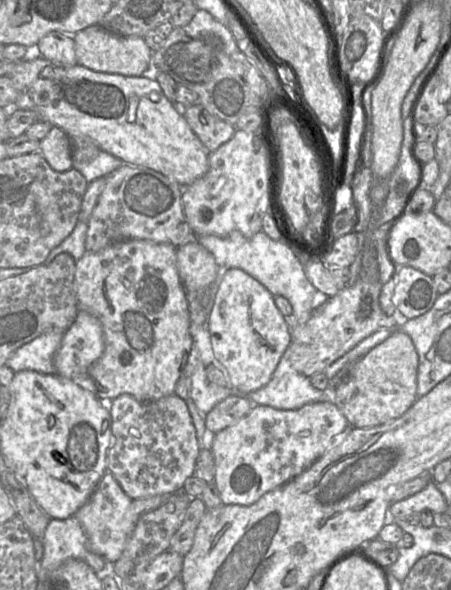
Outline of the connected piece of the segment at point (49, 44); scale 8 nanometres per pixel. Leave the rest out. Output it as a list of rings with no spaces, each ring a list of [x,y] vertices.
[[[50,32],[37,43],[40,54],[45,59],[62,66],[77,64],[73,36],[62,32]]]

